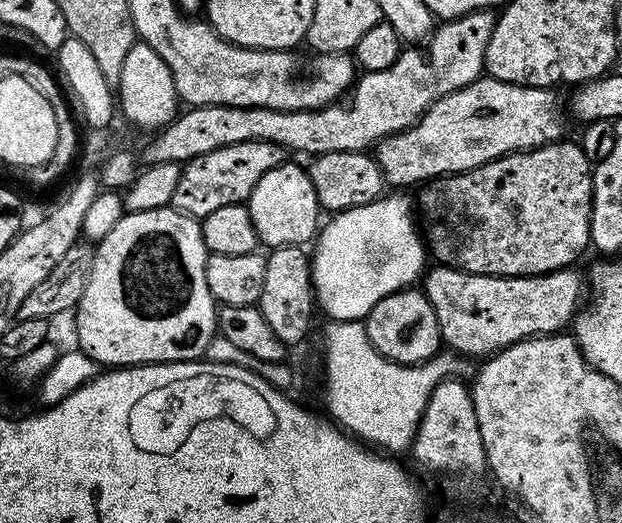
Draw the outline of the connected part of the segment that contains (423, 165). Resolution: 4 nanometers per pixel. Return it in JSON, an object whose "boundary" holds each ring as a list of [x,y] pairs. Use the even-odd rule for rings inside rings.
{"boundary":[[[482,76],[466,84],[466,88],[458,88],[458,92],[442,96],[442,100],[435,102],[409,130],[391,134],[375,147],[374,157],[382,168],[385,183],[392,188],[416,188],[434,178],[461,174],[495,158],[533,150],[535,146],[557,141],[563,135],[560,133],[564,130],[564,122],[560,119],[560,102],[556,94],[557,91],[552,88],[539,90],[533,86],[506,84],[502,80]]]}

